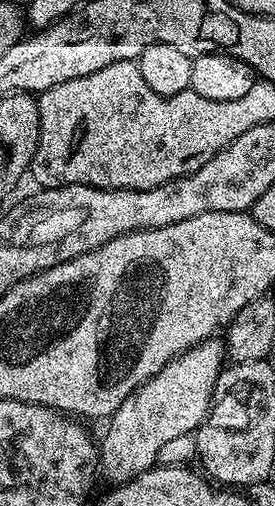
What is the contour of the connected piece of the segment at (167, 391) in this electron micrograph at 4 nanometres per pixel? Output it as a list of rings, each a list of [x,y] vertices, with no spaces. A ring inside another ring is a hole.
[[[208,339],[201,341],[192,349],[187,349],[180,357],[175,357],[157,375],[153,375],[139,388],[134,389],[117,407],[117,411],[111,414],[106,422],[107,434],[99,445],[99,467],[102,476],[107,476],[111,483],[122,483],[133,479],[137,474],[144,473],[158,462],[158,453],[165,443],[172,442],[178,436],[194,434],[203,420],[207,418],[207,412],[211,410],[211,396],[215,390],[215,384],[219,374],[225,368],[225,345],[222,340]]]

